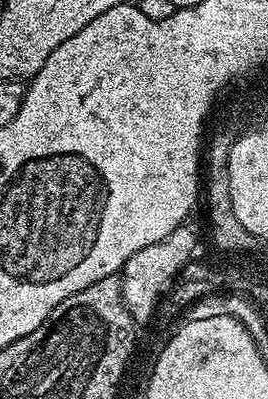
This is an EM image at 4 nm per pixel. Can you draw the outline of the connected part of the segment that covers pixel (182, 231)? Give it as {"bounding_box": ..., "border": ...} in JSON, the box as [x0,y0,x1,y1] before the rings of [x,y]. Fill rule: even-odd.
{"bounding_box":[120,225,198,325],"border":[[[183,225],[172,229],[164,241],[155,241],[153,245],[144,245],[128,261],[120,272],[122,280],[122,296],[124,305],[128,313],[133,317],[135,324],[142,325],[149,319],[155,318],[161,296],[174,283],[174,278],[182,271],[182,266],[194,255],[194,250],[198,247],[198,239],[194,236],[194,231],[190,225]]]}

